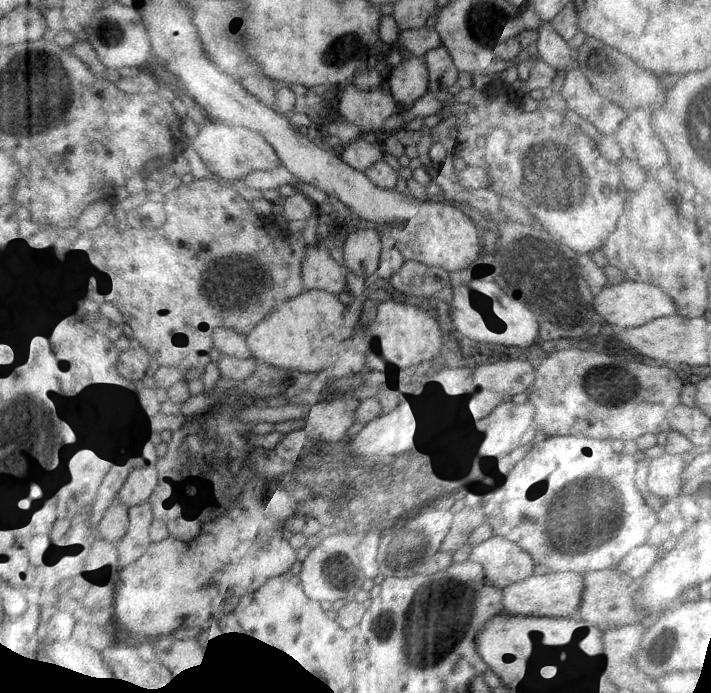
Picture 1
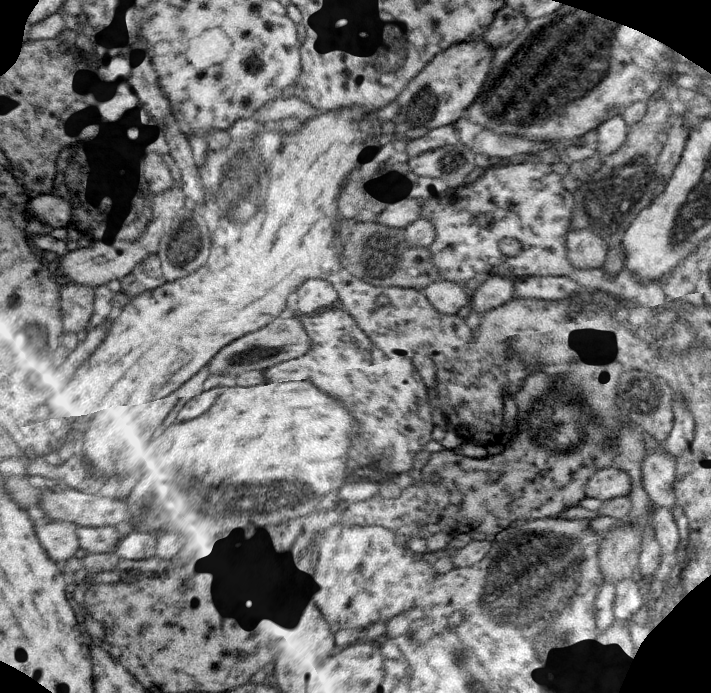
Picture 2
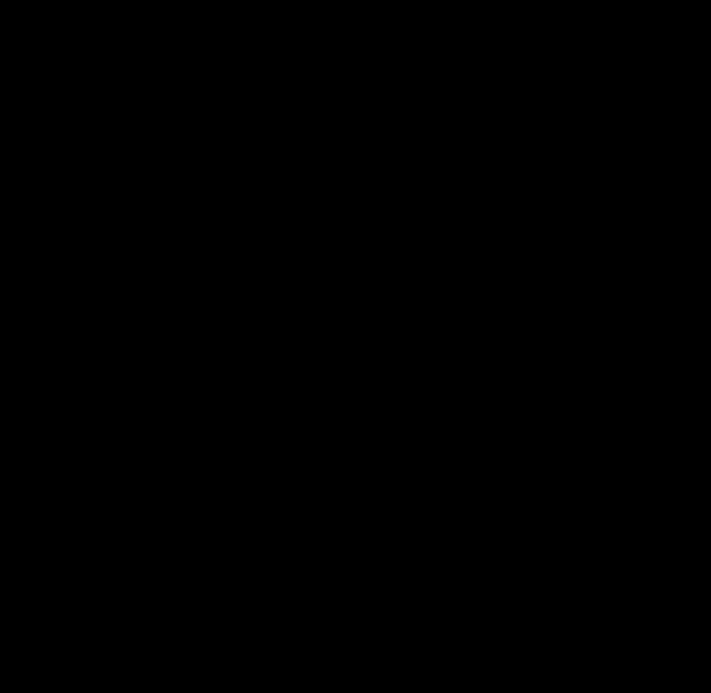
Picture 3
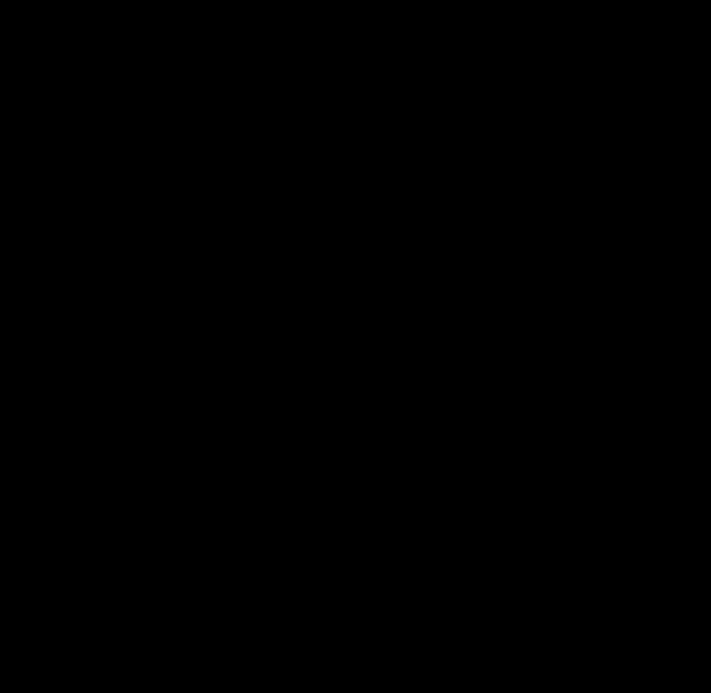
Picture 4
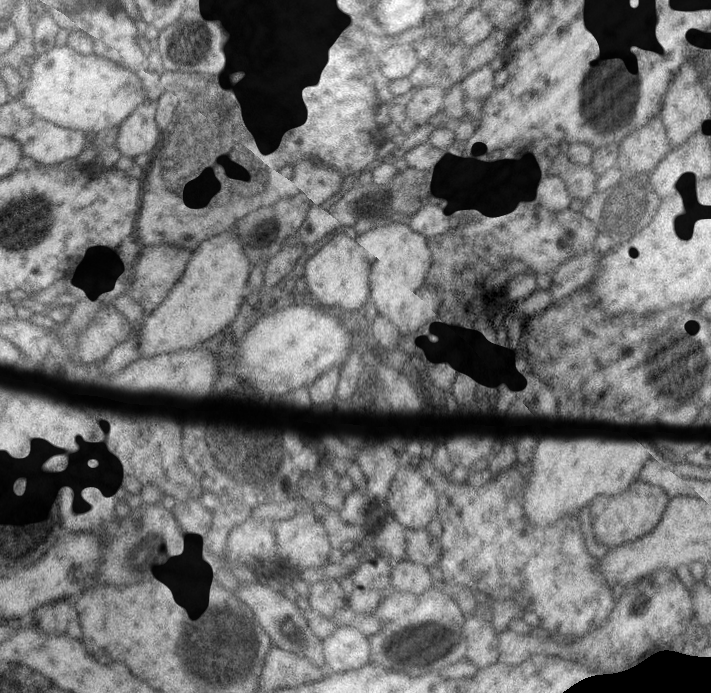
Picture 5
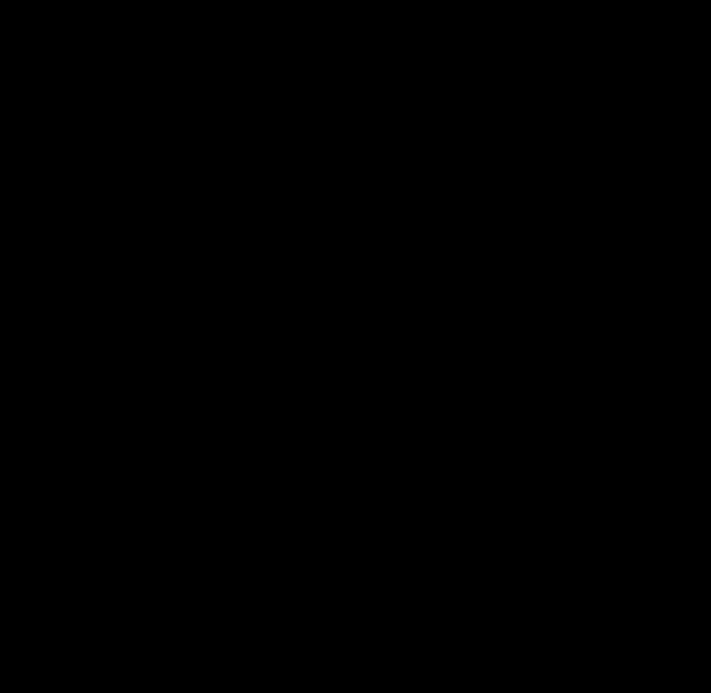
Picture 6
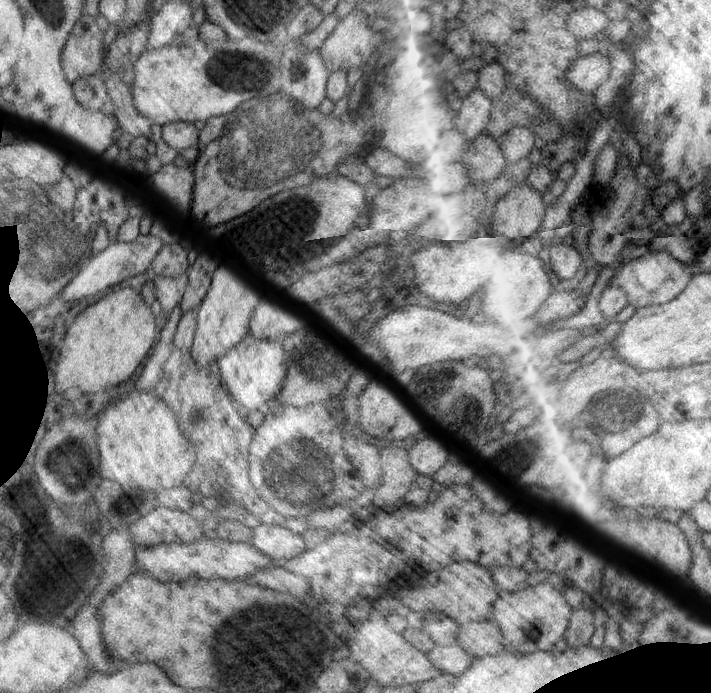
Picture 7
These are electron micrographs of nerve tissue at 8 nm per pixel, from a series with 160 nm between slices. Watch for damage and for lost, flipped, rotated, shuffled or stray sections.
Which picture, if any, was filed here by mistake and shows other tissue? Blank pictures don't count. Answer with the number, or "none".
2

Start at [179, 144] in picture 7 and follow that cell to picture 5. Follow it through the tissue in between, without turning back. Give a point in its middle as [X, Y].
[140, 134]

